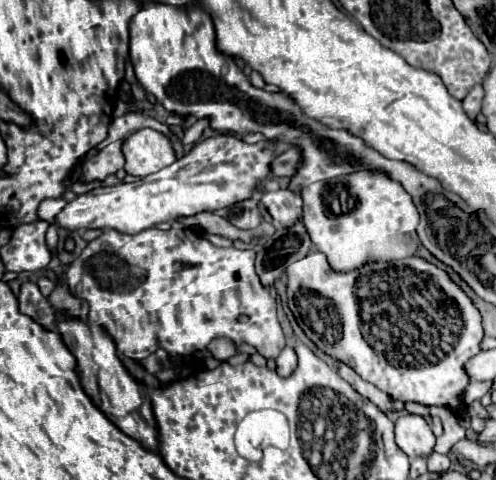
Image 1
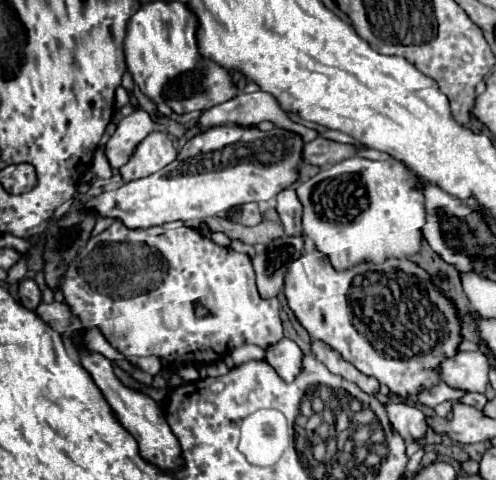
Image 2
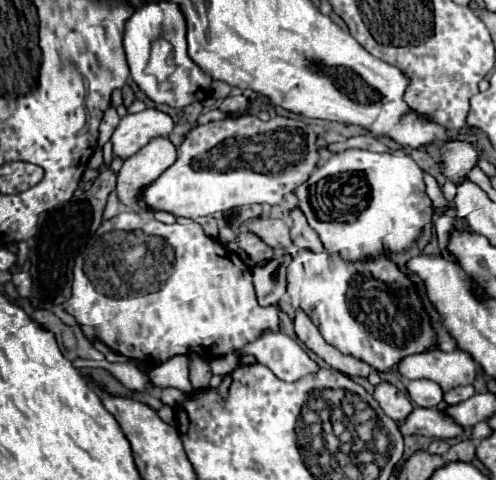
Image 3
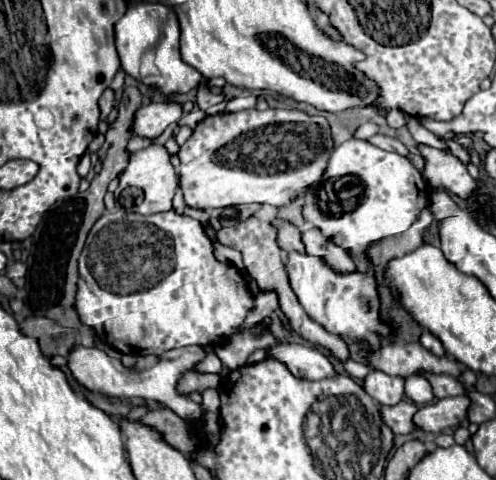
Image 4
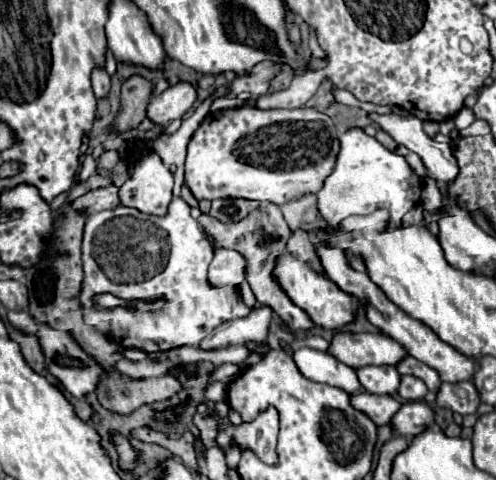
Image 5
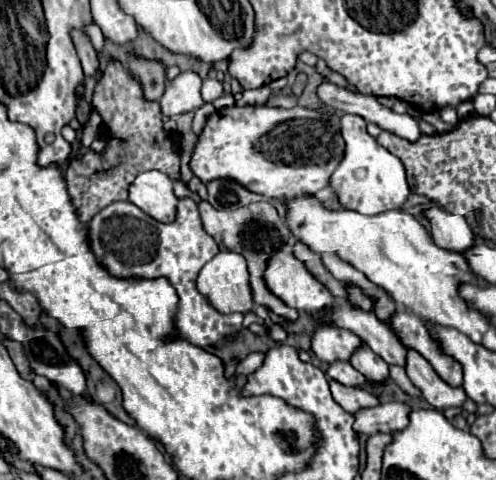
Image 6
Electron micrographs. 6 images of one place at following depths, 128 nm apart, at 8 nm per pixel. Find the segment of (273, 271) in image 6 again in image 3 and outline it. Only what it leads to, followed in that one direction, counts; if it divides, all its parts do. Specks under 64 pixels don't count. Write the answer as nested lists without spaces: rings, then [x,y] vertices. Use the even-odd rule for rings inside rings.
[[[298,250],[288,266],[292,308],[318,310],[318,330],[328,344],[368,362],[374,370],[392,370],[400,358],[434,346],[434,330],[414,284],[388,258],[346,262],[338,254]]]

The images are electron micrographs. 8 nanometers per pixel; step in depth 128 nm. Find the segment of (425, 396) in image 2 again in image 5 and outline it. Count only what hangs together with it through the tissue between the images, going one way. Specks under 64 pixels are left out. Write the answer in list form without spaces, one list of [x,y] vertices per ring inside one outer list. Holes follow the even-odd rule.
[[[402,376],[400,378],[398,394],[402,396],[402,400],[422,400],[426,396],[426,392],[428,392],[428,388],[420,378],[416,378],[416,376]]]

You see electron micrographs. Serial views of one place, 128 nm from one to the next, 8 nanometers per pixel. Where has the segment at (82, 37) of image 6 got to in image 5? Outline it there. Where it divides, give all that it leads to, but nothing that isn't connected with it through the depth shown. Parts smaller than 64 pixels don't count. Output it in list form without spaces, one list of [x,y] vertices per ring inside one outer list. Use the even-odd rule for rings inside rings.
[[[94,68],[90,78],[92,78],[96,98],[104,98],[108,94],[108,90],[110,90],[110,76],[106,74],[106,70],[104,68]]]

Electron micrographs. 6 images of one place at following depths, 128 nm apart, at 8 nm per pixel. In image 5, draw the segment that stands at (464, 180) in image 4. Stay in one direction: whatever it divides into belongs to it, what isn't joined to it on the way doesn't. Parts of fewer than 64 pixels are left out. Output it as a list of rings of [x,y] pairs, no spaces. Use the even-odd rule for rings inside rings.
[[[370,112],[368,118],[376,122],[384,132],[388,132],[398,144],[416,152],[428,170],[428,178],[444,180],[448,184],[458,176],[458,164],[456,158],[452,156],[450,146],[434,142],[422,130],[420,118],[412,114],[400,116],[400,114],[378,114],[378,112]]]

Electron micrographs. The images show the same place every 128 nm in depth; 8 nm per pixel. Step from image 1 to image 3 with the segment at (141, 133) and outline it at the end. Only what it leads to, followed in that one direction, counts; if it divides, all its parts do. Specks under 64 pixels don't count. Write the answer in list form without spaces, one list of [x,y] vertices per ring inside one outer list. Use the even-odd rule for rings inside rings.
[[[168,138],[150,140],[142,150],[138,150],[134,156],[130,156],[130,158],[124,160],[122,170],[118,172],[118,186],[116,186],[118,200],[120,200],[126,208],[130,208],[130,210],[134,210],[134,212],[138,212],[138,214],[146,214],[146,212],[148,212],[148,214],[152,214],[152,216],[154,216],[156,220],[160,220],[160,222],[166,222],[166,224],[176,222],[174,214],[170,214],[170,212],[150,210],[150,208],[138,206],[138,198],[140,198],[140,194],[142,194],[142,188],[150,186],[150,184],[152,184],[166,168],[170,168],[174,162],[176,162],[176,148],[174,148],[174,144],[172,144]]]

